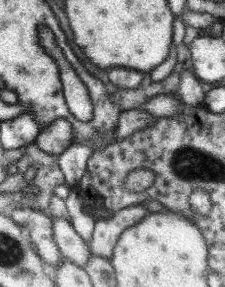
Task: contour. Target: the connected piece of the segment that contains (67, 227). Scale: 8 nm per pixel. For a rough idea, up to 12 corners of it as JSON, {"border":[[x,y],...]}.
{"border":[[53,217],[64,258],[85,267],[93,252],[72,221]]}

